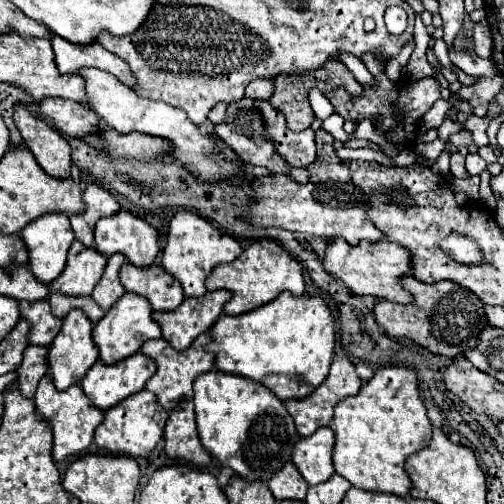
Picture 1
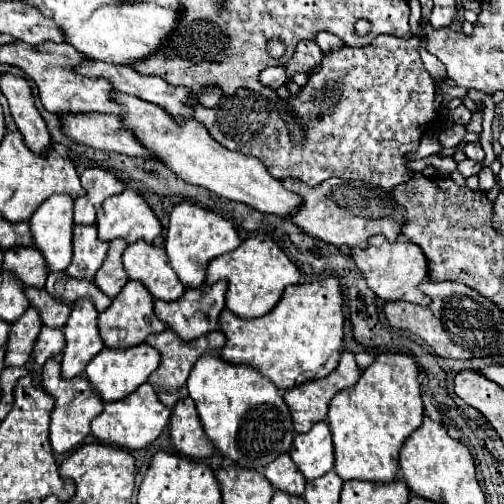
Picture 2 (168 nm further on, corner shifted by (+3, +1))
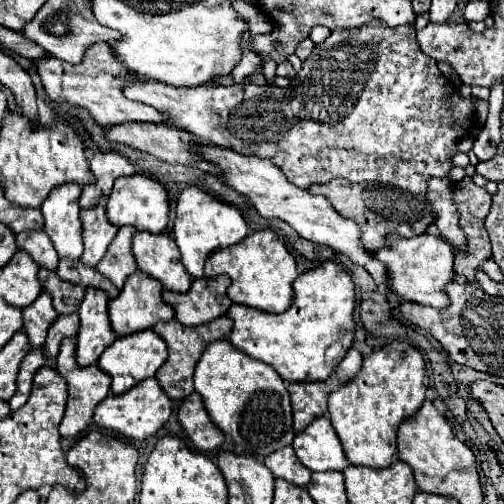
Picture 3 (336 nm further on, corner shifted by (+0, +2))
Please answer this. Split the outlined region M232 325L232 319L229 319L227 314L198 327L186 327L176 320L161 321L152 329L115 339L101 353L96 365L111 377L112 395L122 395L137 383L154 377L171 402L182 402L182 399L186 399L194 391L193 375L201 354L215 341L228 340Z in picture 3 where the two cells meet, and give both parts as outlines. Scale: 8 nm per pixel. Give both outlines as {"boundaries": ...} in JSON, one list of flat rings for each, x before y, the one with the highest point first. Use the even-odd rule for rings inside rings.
{"boundaries":[[[226,315,218,317,217,320,211,321,206,325,199,325,198,327,186,327,179,323,179,321,172,320,168,322,158,322,153,326,153,331,165,341,168,349,168,356,165,364,155,372,154,379,157,379,163,391,169,397,171,402,186,399,194,391,194,370,197,366,201,354,204,353,208,345,215,341,228,340,228,335,232,330,232,319]],[[144,329,140,333,118,337,101,353,97,364,101,371,111,377,110,394,122,395,137,383,155,376,155,372,165,364,168,349,165,341,156,335,152,329]]]}

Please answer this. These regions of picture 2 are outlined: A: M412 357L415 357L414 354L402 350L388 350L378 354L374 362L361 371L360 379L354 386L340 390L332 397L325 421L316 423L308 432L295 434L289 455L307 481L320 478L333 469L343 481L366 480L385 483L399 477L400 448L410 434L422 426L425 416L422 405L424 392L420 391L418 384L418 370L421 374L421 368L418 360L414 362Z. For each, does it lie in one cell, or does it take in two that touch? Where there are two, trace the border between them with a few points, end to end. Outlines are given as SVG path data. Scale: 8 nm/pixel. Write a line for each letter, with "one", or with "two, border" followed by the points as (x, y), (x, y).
A: two, border (326, 420), (331, 433), (335, 468)

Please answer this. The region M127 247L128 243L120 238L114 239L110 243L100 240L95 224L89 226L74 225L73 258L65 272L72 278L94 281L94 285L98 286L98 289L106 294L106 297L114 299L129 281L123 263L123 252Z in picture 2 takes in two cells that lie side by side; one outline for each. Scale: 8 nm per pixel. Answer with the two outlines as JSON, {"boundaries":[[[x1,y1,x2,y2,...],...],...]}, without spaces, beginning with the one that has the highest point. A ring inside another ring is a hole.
{"boundaries":[[[95,224,73,226,73,258,66,274,72,278,93,281,106,259,109,243,100,240]],[[120,238,110,241,106,259,93,278,94,285,111,299,114,299,129,281,123,263,123,252,127,247,128,243]]]}

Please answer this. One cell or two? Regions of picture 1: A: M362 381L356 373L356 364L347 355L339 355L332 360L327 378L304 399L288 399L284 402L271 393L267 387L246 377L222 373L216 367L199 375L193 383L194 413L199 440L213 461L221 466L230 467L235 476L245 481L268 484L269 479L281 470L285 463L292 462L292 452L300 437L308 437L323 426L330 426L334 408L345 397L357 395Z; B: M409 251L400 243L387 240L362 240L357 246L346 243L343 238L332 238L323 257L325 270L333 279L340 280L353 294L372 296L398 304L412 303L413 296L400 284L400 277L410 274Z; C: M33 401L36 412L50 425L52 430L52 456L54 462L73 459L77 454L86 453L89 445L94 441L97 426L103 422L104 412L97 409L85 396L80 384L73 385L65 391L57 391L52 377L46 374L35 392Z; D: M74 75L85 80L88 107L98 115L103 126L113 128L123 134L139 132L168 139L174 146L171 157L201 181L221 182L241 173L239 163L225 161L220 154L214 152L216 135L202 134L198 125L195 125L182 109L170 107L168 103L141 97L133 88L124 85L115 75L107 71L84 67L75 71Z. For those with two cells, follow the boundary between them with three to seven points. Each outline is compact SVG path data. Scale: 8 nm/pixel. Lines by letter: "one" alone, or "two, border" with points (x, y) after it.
A: two, border (284, 402), (283, 405), (293, 421), (296, 432), (300, 436)
B: one
C: one
D: one

